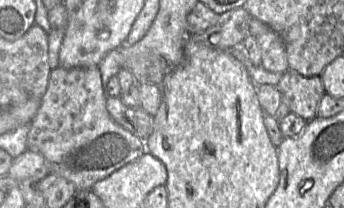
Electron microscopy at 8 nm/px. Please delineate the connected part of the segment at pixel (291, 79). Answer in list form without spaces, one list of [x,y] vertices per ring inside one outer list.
[[[288,69],[276,85],[290,112],[310,121],[316,117],[317,106],[325,94],[320,76],[305,77]]]

